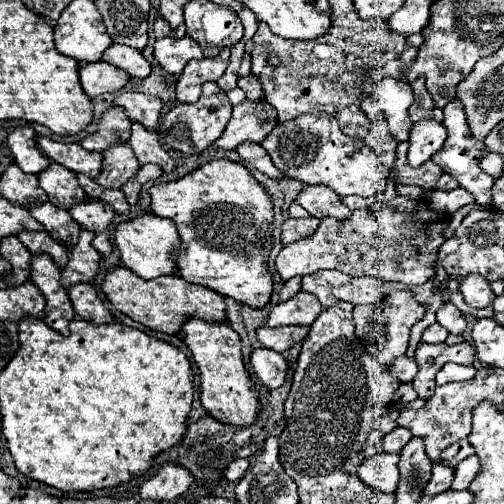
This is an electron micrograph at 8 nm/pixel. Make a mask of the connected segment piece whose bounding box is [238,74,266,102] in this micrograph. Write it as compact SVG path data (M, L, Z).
M252 74L252 76L248 76L248 78L240 78L238 80L238 86L246 92L246 98L248 100L264 100L266 98L266 94L264 94L264 88L260 86L260 82L258 82L258 78Z

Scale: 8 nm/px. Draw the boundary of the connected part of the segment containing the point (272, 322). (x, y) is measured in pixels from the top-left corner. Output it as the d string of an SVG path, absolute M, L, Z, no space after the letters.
M298 292L290 300L286 300L282 304L276 304L270 310L268 318L264 320L264 326L270 326L270 328L290 326L290 324L310 326L322 310L324 308L320 308L320 302L312 294Z

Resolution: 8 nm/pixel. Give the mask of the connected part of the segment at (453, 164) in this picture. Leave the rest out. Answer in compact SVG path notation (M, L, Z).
M458 98L450 100L446 106L444 106L444 122L442 122L448 130L448 136L446 136L446 142L444 142L444 148L440 148L440 152L436 152L436 156L432 156L432 160L446 172L450 174L452 178L458 180L458 184L462 188L466 188L478 204L490 204L492 200L492 194L490 194L490 188L494 184L494 178L490 178L488 174L482 172L480 168L480 160L488 154L488 148L482 140L478 140L476 136L472 136L470 132L470 126L468 126L468 120L466 120L466 114L464 114L464 106Z

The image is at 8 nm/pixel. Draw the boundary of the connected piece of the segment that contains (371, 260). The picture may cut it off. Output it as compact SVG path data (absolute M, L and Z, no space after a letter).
M396 196L362 210L354 210L348 220L324 218L312 238L284 246L276 258L276 270L286 282L294 276L314 274L324 268L344 272L348 276L374 276L402 286L424 284L434 276L434 256L442 246L442 230L446 220L428 210L426 202Z

